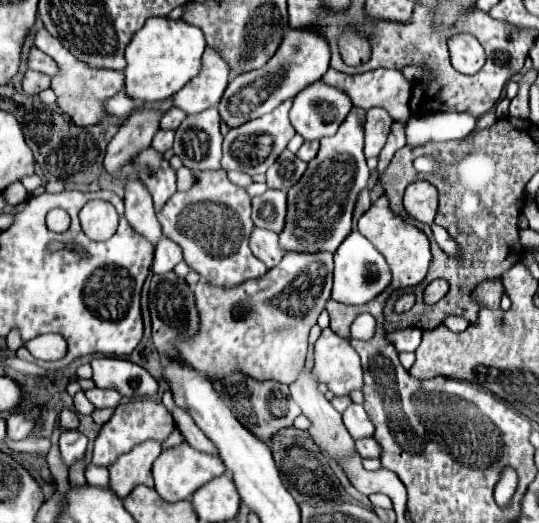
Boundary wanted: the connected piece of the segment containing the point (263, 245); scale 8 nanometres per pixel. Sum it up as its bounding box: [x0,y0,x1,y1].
[249,228,285,268]

